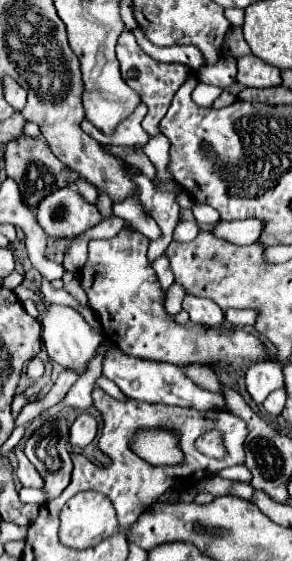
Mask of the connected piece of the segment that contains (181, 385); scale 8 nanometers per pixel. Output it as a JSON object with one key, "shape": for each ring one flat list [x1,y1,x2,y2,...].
{"shape":[[112,349,104,357,102,375,106,375,110,381,114,381,124,395,128,395,132,399,138,399,138,401,164,403,164,405,176,405,176,407,192,407,192,409,198,409,198,411,226,409,226,399,220,393,206,391,206,389,198,387,190,377,186,377,186,373,180,365,136,359,136,357,130,357,130,355,122,353,120,349]]}

